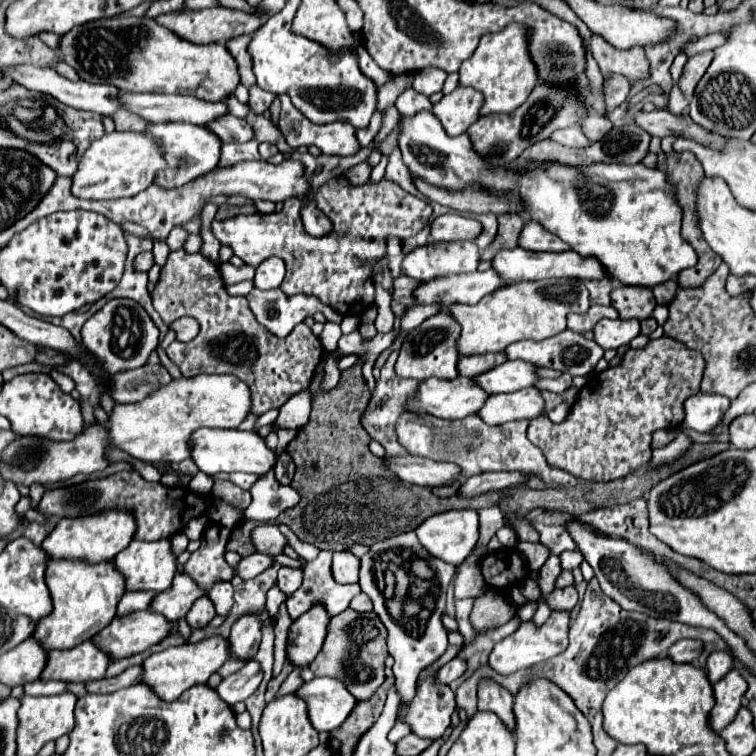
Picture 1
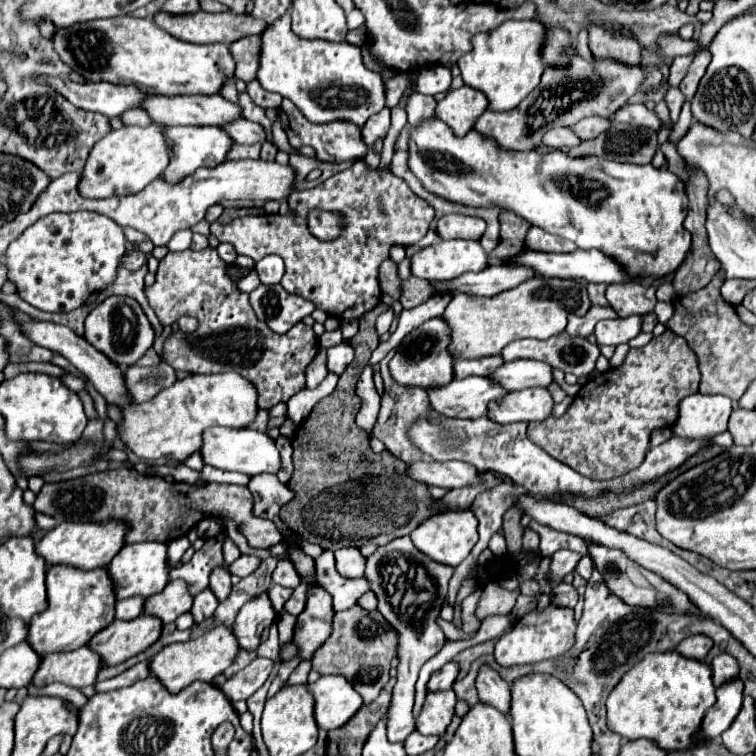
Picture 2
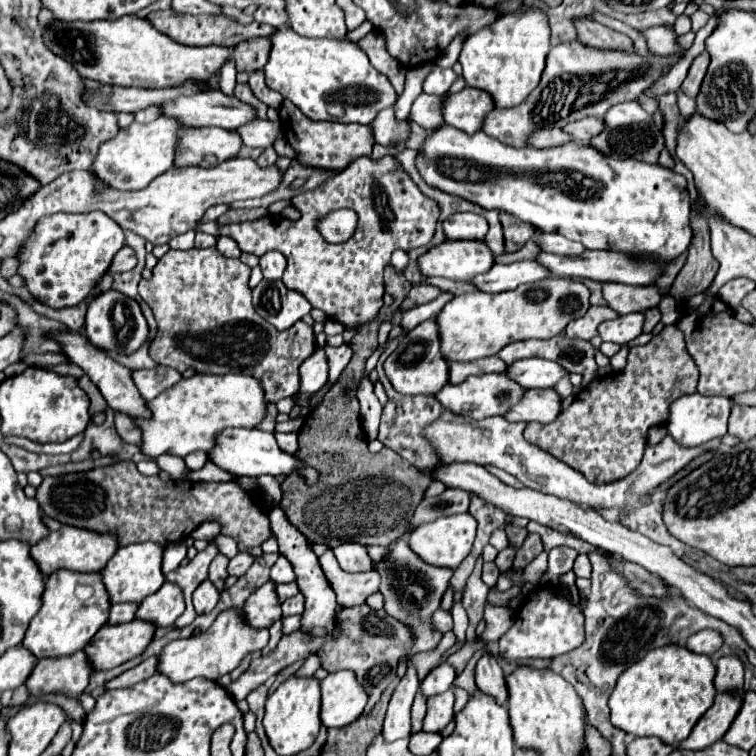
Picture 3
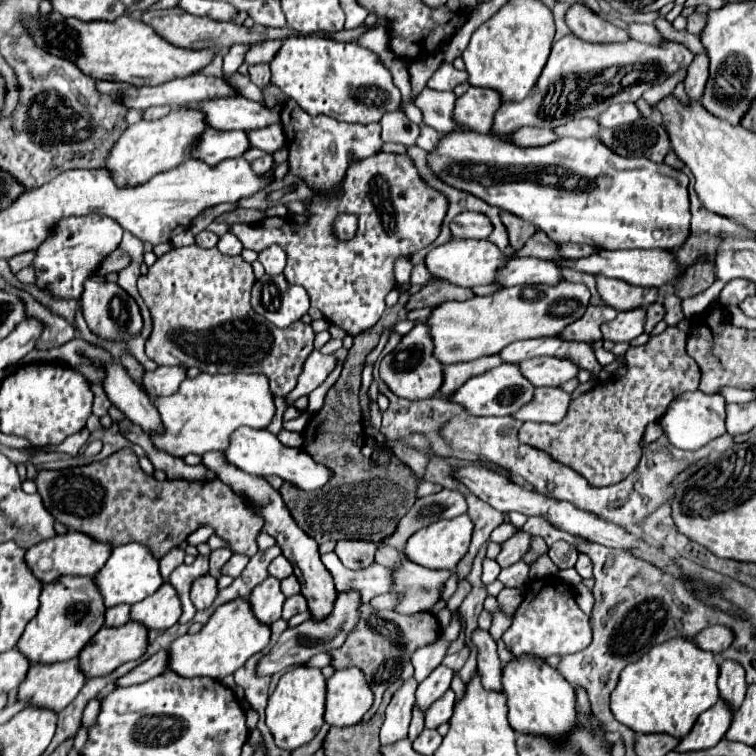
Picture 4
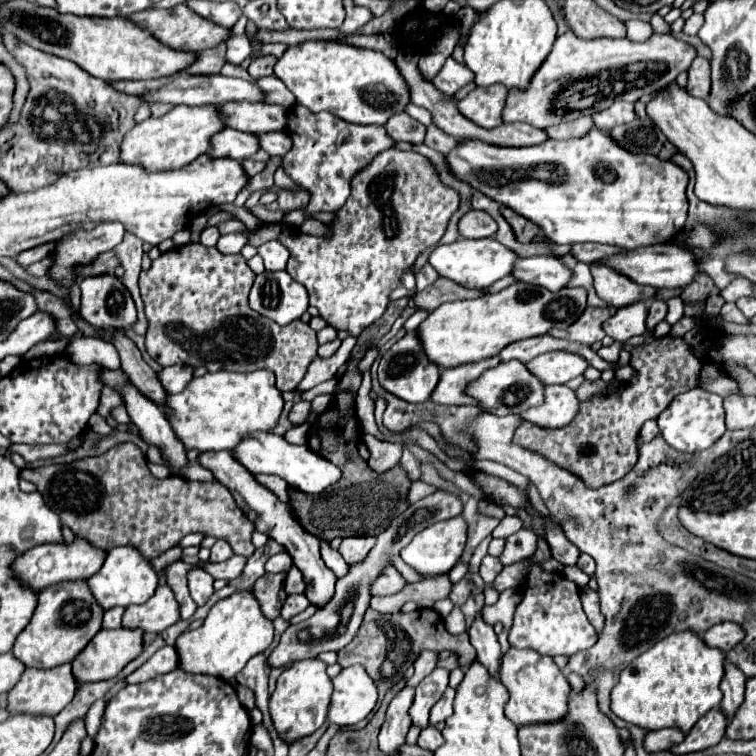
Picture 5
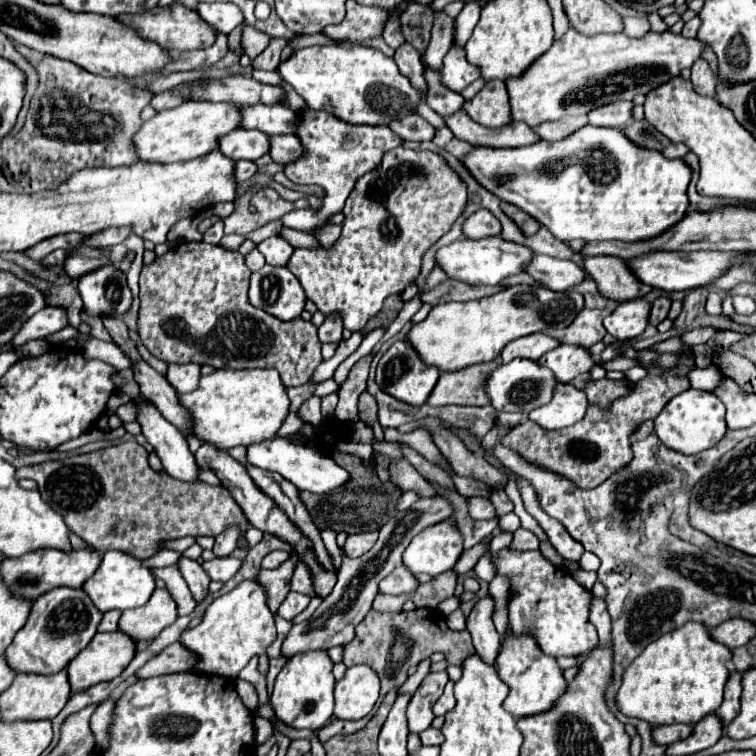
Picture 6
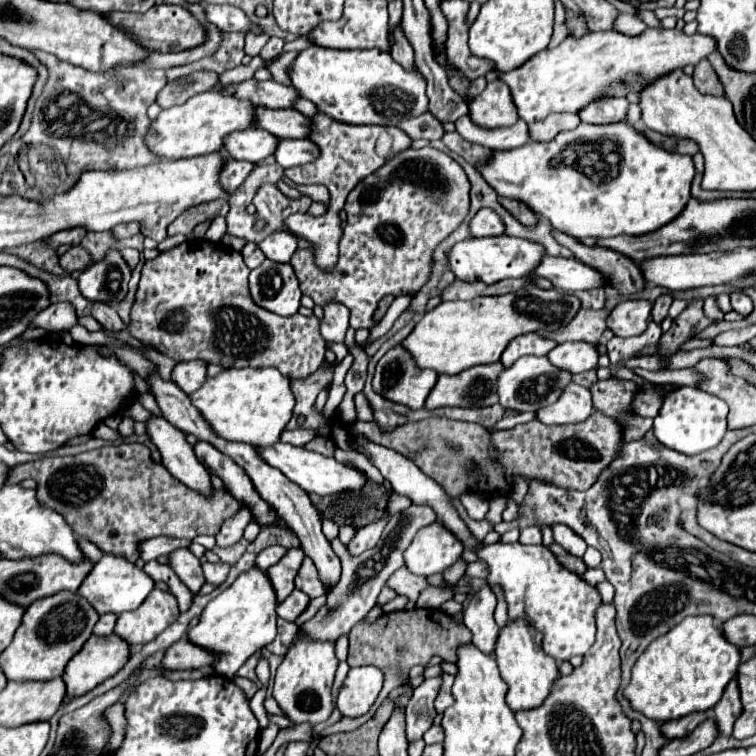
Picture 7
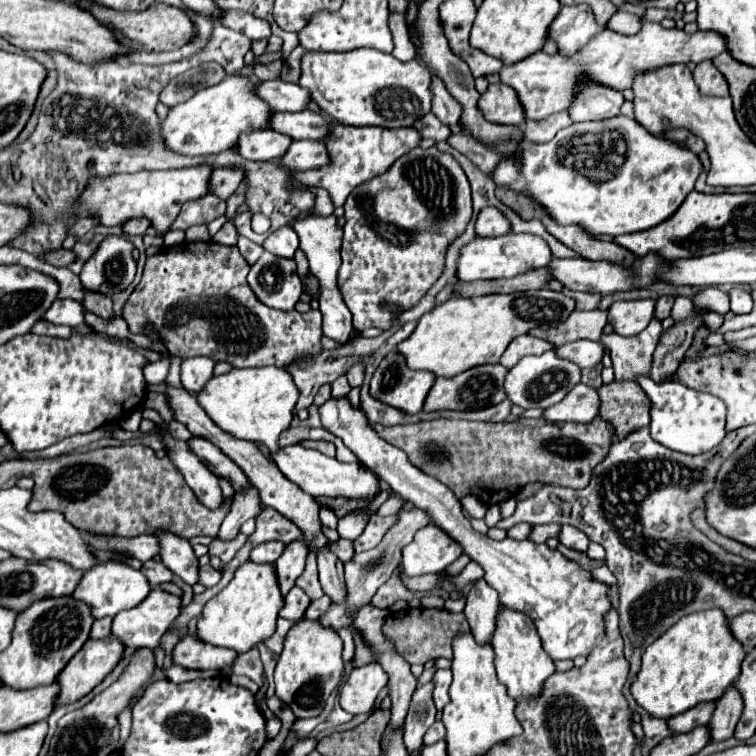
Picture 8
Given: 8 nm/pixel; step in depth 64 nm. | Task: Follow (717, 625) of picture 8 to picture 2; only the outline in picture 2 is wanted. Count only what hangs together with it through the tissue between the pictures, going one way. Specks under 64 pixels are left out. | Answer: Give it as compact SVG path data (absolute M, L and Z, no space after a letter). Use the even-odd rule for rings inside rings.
M678 652L648 654L634 664L610 692L606 700L608 728L628 740L646 738L666 752L684 752L704 744L700 724L714 702L716 688L712 684L710 666L682 658Z

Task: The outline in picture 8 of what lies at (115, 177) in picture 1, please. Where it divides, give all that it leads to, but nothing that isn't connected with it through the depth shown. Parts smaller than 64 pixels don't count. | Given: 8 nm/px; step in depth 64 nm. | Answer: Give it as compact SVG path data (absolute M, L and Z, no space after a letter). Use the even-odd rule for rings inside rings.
M228 74L218 86L200 90L188 102L176 104L168 110L168 116L160 122L160 138L164 148L184 156L208 156L220 154L234 148L238 134L248 134L250 130L266 128L266 114L272 114L270 106L256 98L254 86L258 78L238 78Z

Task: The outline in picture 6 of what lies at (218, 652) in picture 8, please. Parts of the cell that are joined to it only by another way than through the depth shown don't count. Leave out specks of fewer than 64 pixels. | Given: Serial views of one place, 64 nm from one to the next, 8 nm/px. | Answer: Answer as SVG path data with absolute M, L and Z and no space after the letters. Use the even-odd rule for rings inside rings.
M174 642L174 644L166 646L160 654L156 654L154 658L150 658L136 672L136 678L146 680L146 678L152 678L152 676L184 672L184 670L190 670L192 664L194 664L194 656L180 642Z

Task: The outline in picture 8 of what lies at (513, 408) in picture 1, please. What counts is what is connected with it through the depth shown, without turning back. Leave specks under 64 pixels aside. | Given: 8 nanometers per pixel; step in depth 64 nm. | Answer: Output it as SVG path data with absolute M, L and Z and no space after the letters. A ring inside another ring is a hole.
M576 384L558 404L544 410L546 422L590 422L598 414L600 400L594 388Z

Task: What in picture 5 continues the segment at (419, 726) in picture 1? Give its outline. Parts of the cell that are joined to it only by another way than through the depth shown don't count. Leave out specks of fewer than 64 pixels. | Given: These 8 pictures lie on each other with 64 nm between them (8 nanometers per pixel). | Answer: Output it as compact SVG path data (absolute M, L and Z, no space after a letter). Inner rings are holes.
M448 688L444 696L432 706L430 710L430 726L436 726L438 722L444 722L452 714L452 704L454 704L454 688Z

